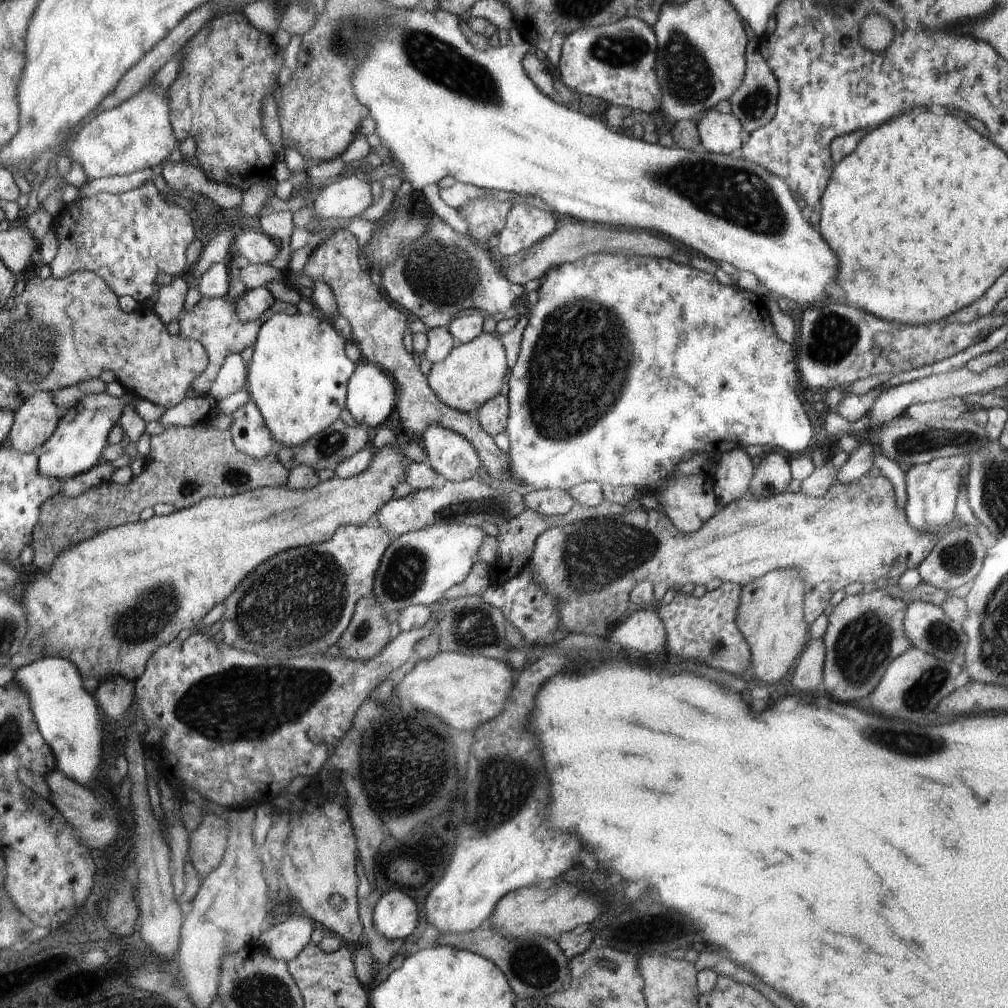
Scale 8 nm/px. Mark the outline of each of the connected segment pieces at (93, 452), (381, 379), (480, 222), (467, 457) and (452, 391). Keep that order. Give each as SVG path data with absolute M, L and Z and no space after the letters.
M92 393L84 397L78 406L63 410L54 434L44 442L38 452L40 476L64 480L83 474L101 462L109 433L119 423L122 410L122 400L112 398L106 393Z
M362 359L348 380L346 407L358 423L373 429L390 417L395 393L388 376Z
M477 199L457 209L459 216L468 223L471 240L480 246L485 246L491 236L499 235L510 210L510 200L495 199Z
M429 427L422 434L422 442L428 463L446 481L460 483L477 476L479 455L462 436L441 427Z
M481 333L470 343L457 342L452 353L446 358L446 360L432 364L432 370L430 370L427 380L430 389L434 392L434 395L438 400L440 400L440 403L462 413L475 413L488 400L491 400L500 394L505 376L508 376L507 354L501 340L495 338L492 334Z

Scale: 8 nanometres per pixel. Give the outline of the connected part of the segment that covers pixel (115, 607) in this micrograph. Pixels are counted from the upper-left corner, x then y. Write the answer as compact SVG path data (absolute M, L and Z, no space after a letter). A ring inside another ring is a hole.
M403 435L393 445L387 445L379 450L376 450L375 460L373 464L359 476L354 476L348 479L339 477L332 478L328 481L321 481L315 488L307 490L289 489L288 487L265 487L255 489L246 493L241 493L230 497L207 497L199 501L195 506L188 509L178 509L177 512L169 516L154 516L145 522L138 521L133 524L126 524L125 526L118 526L116 528L108 528L103 532L96 534L93 538L88 540L78 541L74 546L65 549L60 556L52 562L52 568L48 572L39 572L35 570L30 584L24 585L24 592L22 592L22 606L24 606L24 616L26 616L26 624L28 624L28 636L26 641L29 642L36 635L44 638L44 648L42 654L46 656L62 656L62 658L69 659L78 668L82 679L99 678L106 679L108 676L124 676L126 680L136 682L139 677L144 674L149 657L154 654L154 651L164 644L170 644L172 640L178 639L178 634L186 628L186 630L198 630L202 625L202 620L210 610L223 604L226 598L238 587L238 584L248 576L254 568L270 559L270 556L290 550L290 548L299 548L305 545L312 545L322 543L323 541L331 540L334 532L345 525L355 526L369 526L375 523L375 517L379 509L387 504L394 494L395 487L400 482L405 482L405 464L408 460L402 457L397 450L397 446L404 441L410 441L409 436Z

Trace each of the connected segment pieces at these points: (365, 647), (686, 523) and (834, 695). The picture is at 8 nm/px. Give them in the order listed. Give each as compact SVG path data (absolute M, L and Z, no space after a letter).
M371 593L355 607L350 624L337 642L339 656L348 660L370 660L378 656L391 640L386 612Z
M698 474L698 475L674 475L672 479L666 480L664 490L660 492L660 509L664 511L668 519L672 522L682 534L692 534L702 528L712 516L714 516L720 507L716 495L714 494L715 475Z
M870 590L858 595L845 595L834 608L828 617L827 629L822 638L826 649L822 681L826 692L834 701L856 702L856 700L870 696L876 690L876 686L882 680L884 672L892 664L892 661L912 648L903 626L907 608L904 600L892 598L882 590Z

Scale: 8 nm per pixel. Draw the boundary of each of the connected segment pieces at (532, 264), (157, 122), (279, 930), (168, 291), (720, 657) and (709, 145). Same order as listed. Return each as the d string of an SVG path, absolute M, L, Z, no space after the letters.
M568 216L561 218L558 228L550 236L546 236L544 240L535 243L526 251L528 254L523 262L512 264L512 266L504 264L501 267L502 276L511 284L523 286L528 281L543 279L550 268L580 260L588 254L624 255L626 257L638 254L638 256L658 256L658 258L670 256L672 258L672 255L678 252L670 242L661 239L660 236L652 236L637 230L620 230L603 224L580 222Z
M149 82L138 94L116 108L98 114L79 131L78 137L63 152L73 163L79 163L90 180L125 176L154 169L167 162L174 151L175 137L170 126L167 90Z
M307 914L281 918L273 926L265 928L257 942L270 958L290 962L310 944L315 926Z
M180 275L174 278L171 284L160 283L158 292L160 297L152 310L164 325L169 325L173 320L178 320L181 316L186 308L185 301L189 288L190 286L184 280L184 276Z
M724 582L720 587L713 591L707 591L703 597L694 597L692 594L685 594L681 589L677 590L674 599L670 604L662 605L658 608L658 616L664 624L667 636L666 655L673 660L692 660L695 663L705 664L710 668L715 668L719 671L730 672L735 677L745 677L744 670L748 668L751 662L750 647L742 632L736 626L736 610L740 604L740 586L738 584L730 584Z
M705 110L695 120L701 148L716 154L737 154L744 142L740 138L742 125L730 112Z

